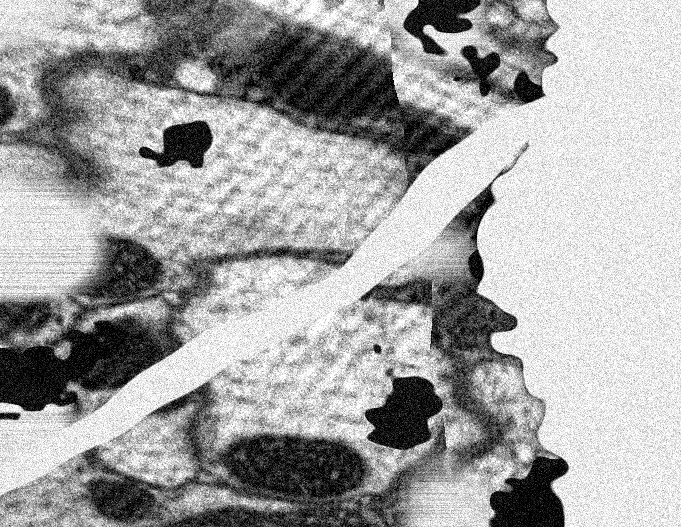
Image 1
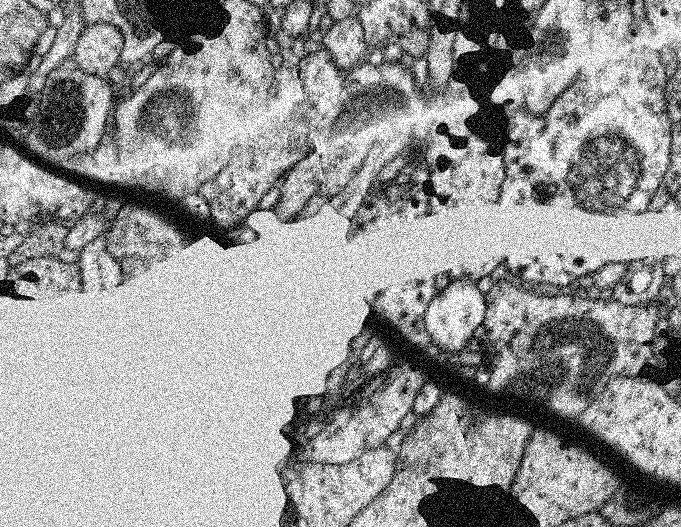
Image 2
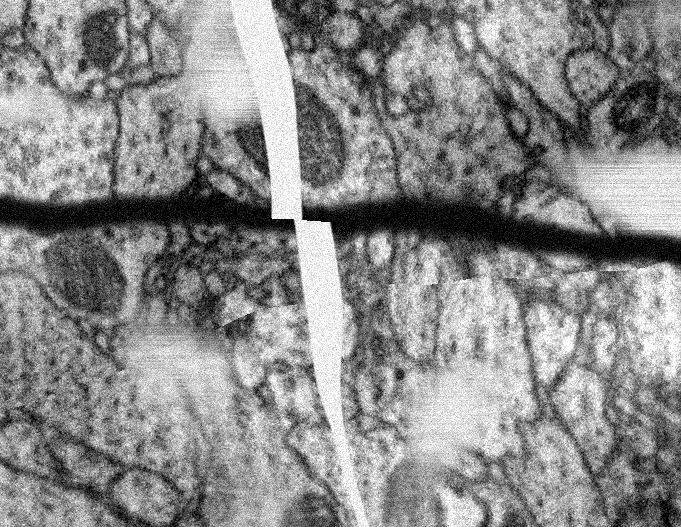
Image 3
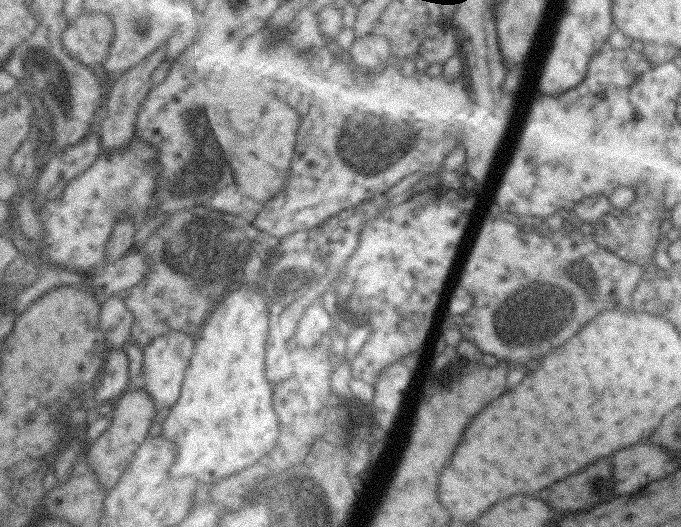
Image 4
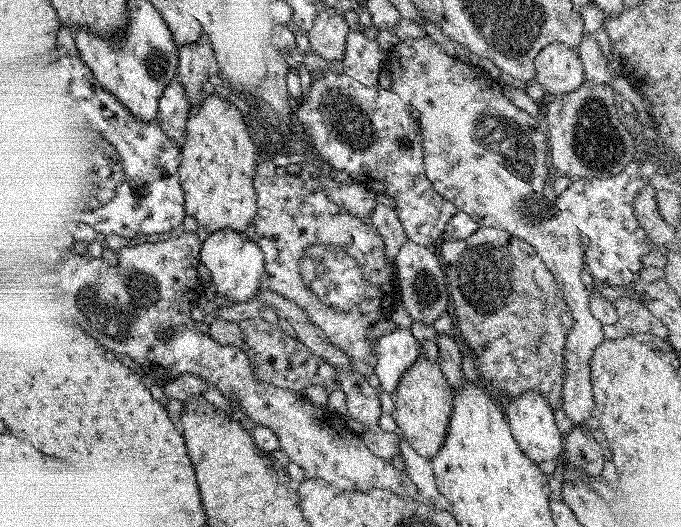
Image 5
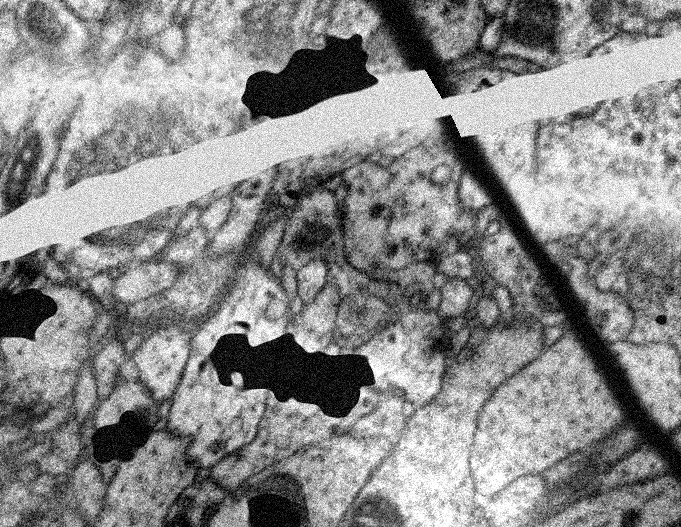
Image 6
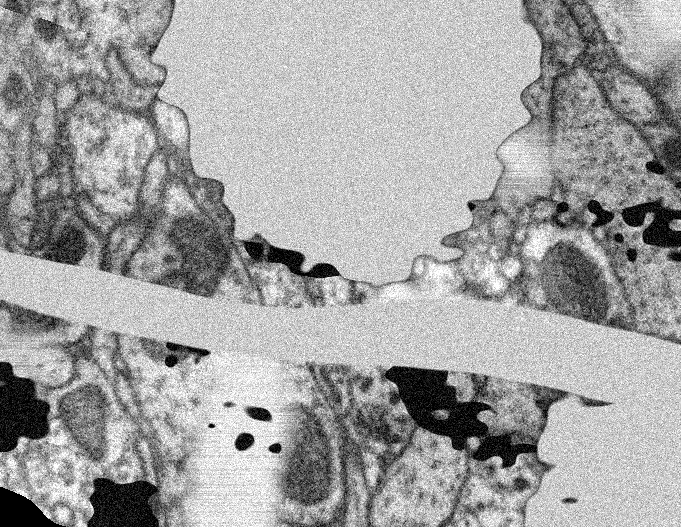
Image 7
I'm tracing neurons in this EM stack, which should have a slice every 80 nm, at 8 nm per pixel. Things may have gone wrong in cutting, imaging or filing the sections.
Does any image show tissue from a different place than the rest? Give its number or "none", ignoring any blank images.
1

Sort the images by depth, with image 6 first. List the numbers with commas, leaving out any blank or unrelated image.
6, 3, 4, 7, 2, 5

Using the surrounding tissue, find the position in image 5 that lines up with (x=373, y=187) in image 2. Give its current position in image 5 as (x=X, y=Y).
(x=305, y=175)

